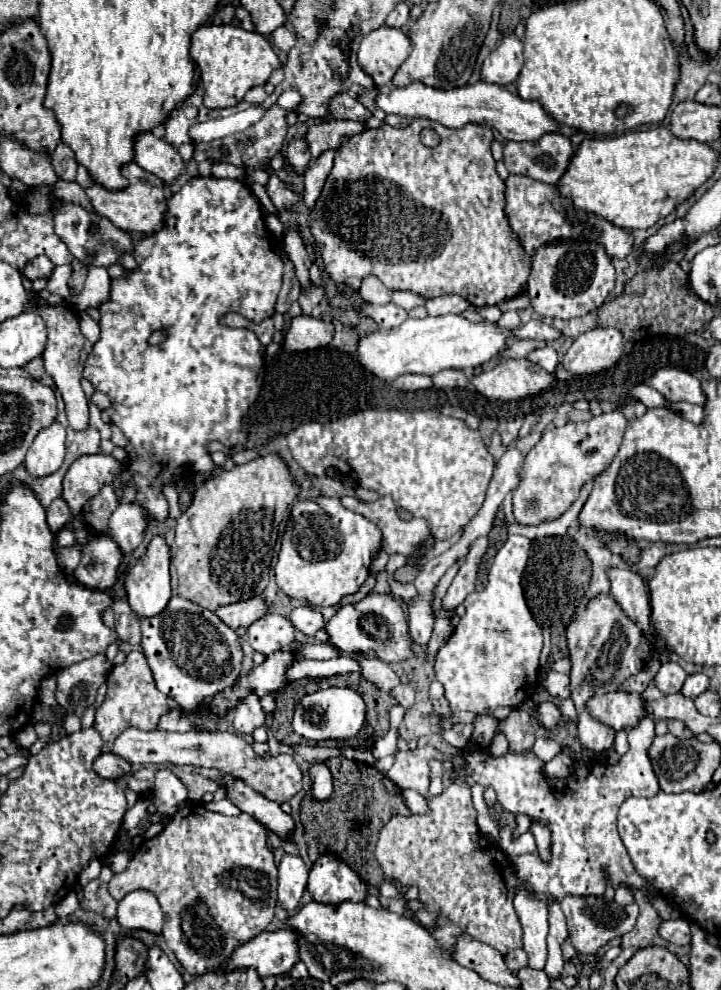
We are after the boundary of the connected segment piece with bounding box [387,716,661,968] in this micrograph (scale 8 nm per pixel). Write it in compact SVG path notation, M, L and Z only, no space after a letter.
M645 716L641 724L629 734L629 752L621 756L617 764L597 762L589 766L587 776L577 778L573 772L565 778L555 778L545 772L545 762L539 760L531 750L519 754L509 750L503 756L491 756L487 748L477 748L473 752L457 752L449 756L439 748L425 744L413 750L399 750L395 754L395 764L387 772L401 790L415 790L428 797L431 784L429 760L449 760L453 764L453 780L465 782L469 786L481 784L491 786L497 792L499 804L513 816L529 816L531 820L547 826L551 830L551 860L543 862L539 854L521 854L509 858L513 872L523 886L517 888L513 906L521 920L525 940L523 948L529 952L529 966L543 968L547 960L547 908L549 900L561 902L565 896L603 896L607 888L607 878L611 878L613 888L625 884L629 890L645 892L649 882L635 870L629 854L617 834L617 810L629 796L655 796L661 788L651 766L649 746L653 744L655 730L653 720Z

